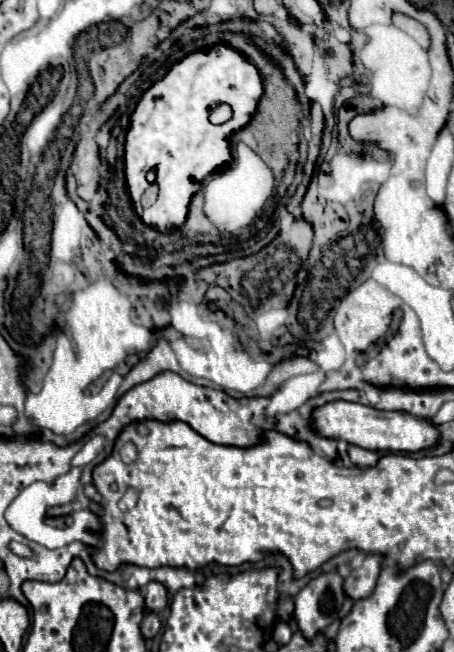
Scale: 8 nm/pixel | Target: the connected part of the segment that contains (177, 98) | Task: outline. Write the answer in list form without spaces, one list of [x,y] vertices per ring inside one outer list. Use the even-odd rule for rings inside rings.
[[[216,44],[210,52],[196,50],[184,56],[164,78],[154,82],[142,94],[126,134],[126,180],[130,192],[138,194],[132,178],[140,178],[140,170],[150,170],[152,166],[158,168],[156,202],[142,210],[140,202],[134,202],[136,212],[146,224],[160,232],[184,224],[190,198],[198,192],[200,182],[232,162],[228,138],[252,120],[262,92],[264,86],[258,68],[232,46]],[[220,104],[228,104],[234,114],[226,124],[214,126],[208,120],[208,110]],[[132,188],[136,188],[136,192]]]

